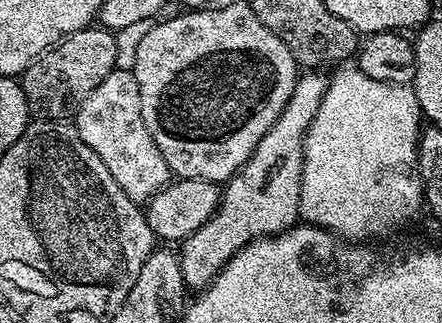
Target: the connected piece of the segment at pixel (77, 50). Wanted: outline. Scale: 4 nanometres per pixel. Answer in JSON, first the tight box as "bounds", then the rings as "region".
{"bounds":[20,28,117,120],"region":[[[87,28],[63,38],[58,45],[40,55],[38,59],[21,74],[20,81],[22,91],[26,97],[26,103],[30,106],[31,111],[38,113],[39,110],[39,112],[42,113],[39,115],[41,115],[43,119],[66,120],[71,116],[77,115],[78,109],[84,104],[84,100],[88,100],[88,96],[96,88],[96,84],[100,84],[100,80],[104,80],[104,76],[108,76],[115,70],[117,64],[115,35],[105,28],[94,29],[95,28]]]}

